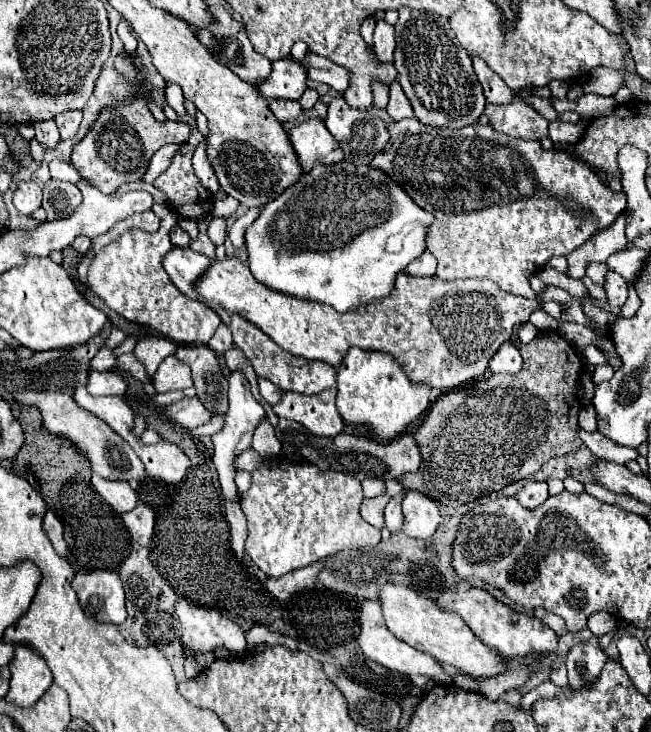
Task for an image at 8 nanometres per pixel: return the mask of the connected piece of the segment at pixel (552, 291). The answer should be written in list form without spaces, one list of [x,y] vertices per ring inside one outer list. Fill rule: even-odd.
[[[547,287],[539,297],[541,297],[543,301],[553,299],[553,301],[557,301],[557,303],[571,303],[571,301],[573,301],[573,297],[571,297],[567,291],[559,289],[559,287]]]

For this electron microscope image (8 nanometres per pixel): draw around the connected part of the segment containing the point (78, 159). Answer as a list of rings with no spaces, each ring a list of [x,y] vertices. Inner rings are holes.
[[[135,99],[121,109],[107,109],[93,123],[87,137],[73,147],[71,163],[79,171],[81,179],[89,181],[101,193],[109,195],[125,183],[137,183],[143,179],[153,153],[175,139],[189,139],[191,127],[181,121],[157,123],[145,105],[145,99]]]

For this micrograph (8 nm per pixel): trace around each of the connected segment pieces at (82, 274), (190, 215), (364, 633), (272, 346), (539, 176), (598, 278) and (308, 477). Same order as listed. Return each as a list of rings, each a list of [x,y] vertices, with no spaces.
[[[89,249],[89,251],[83,255],[81,263],[77,265],[79,281],[81,281],[81,283],[85,283],[85,285],[89,285],[89,283],[87,283],[87,269],[89,269],[89,263],[91,263],[91,259],[93,259],[93,257],[95,257],[95,253],[93,253],[93,249]]]
[[[187,143],[181,145],[169,169],[161,173],[153,185],[167,193],[169,197],[167,203],[171,211],[179,213],[185,219],[199,221],[207,213],[211,213],[213,195],[195,177],[191,167],[191,157],[193,157],[193,147]]]
[[[361,601],[361,615],[359,615],[359,637],[357,637],[357,643],[359,643],[359,649],[363,651],[363,655],[391,671],[397,671],[397,673],[405,673],[405,675],[415,675],[415,673],[421,673],[421,675],[427,675],[429,679],[435,679],[437,685],[453,685],[453,679],[451,675],[447,675],[439,663],[421,653],[419,649],[413,649],[411,645],[403,643],[401,639],[393,637],[393,633],[389,633],[389,629],[385,627],[383,623],[383,615],[381,615],[381,607],[377,601]]]
[[[231,315],[231,333],[235,345],[245,353],[245,357],[251,361],[255,373],[259,377],[265,377],[273,381],[279,389],[285,391],[299,391],[299,393],[319,393],[321,389],[335,387],[335,369],[321,361],[307,361],[303,357],[295,357],[291,353],[285,353],[271,337],[267,337],[261,329],[253,327],[253,323],[245,321],[241,315]]]
[[[411,117],[411,119],[401,119],[397,123],[393,123],[389,133],[391,133],[391,139],[389,139],[387,147],[375,155],[371,161],[371,167],[381,169],[389,177],[393,177],[393,181],[397,181],[421,209],[433,213],[435,221],[433,221],[433,225],[429,225],[429,233],[427,233],[425,243],[427,243],[427,251],[431,251],[435,255],[435,259],[439,261],[437,277],[445,279],[445,281],[469,279],[469,277],[491,279],[493,283],[497,283],[507,293],[521,295],[527,299],[535,299],[537,293],[531,289],[529,277],[535,275],[553,255],[555,257],[557,255],[569,255],[571,251],[581,247],[589,237],[593,237],[593,233],[599,233],[601,229],[607,229],[609,225],[613,225],[613,221],[617,221],[617,217],[627,207],[625,193],[623,191],[613,193],[609,189],[609,185],[599,177],[599,173],[595,169],[591,169],[591,165],[585,165],[585,161],[573,157],[567,151],[557,151],[557,149],[545,151],[539,141],[517,141],[517,137],[505,137],[503,133],[497,133],[495,129],[491,129],[489,125],[475,123],[475,125],[469,125],[463,129],[437,129],[431,125],[423,125],[415,117]]]
[[[591,263],[587,267],[587,277],[595,283],[605,283],[605,273],[607,273],[607,265],[605,263]]]
[[[276,457],[263,461],[263,465],[253,473],[253,483],[249,491],[241,495],[241,509],[247,517],[249,527],[245,551],[261,571],[265,571],[269,577],[283,577],[289,571],[307,567],[339,551],[365,549],[381,541],[381,531],[363,521],[363,517],[359,515],[363,489],[352,475],[332,470],[322,471],[311,463],[285,463],[283,467],[278,467],[278,463]]]

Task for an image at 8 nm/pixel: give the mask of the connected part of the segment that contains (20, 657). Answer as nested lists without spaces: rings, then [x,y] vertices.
[[[15,645],[15,661],[11,663],[11,689],[7,701],[19,707],[33,707],[37,699],[51,687],[53,677],[45,661],[29,647]]]

